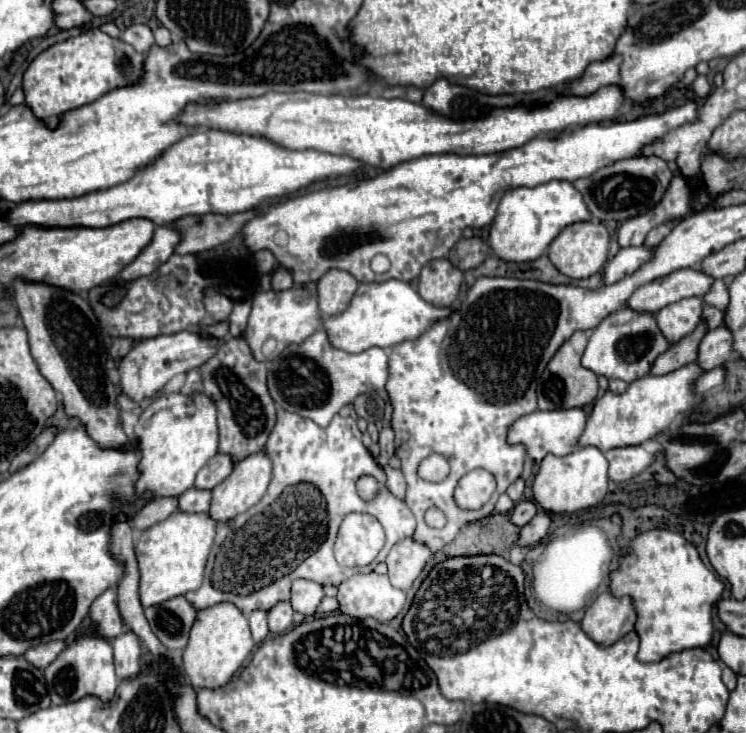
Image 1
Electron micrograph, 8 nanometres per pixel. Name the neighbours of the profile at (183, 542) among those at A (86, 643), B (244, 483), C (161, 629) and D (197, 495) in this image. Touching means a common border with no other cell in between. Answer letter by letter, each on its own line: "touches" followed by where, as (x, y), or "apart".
A: apart
B: touches (212, 517)
C: touches (164, 600)
D: touches (193, 512)

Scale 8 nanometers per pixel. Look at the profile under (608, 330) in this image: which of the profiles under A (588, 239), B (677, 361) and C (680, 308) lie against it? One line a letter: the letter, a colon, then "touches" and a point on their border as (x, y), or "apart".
A: apart
B: touches (657, 357)
C: touches (660, 329)

